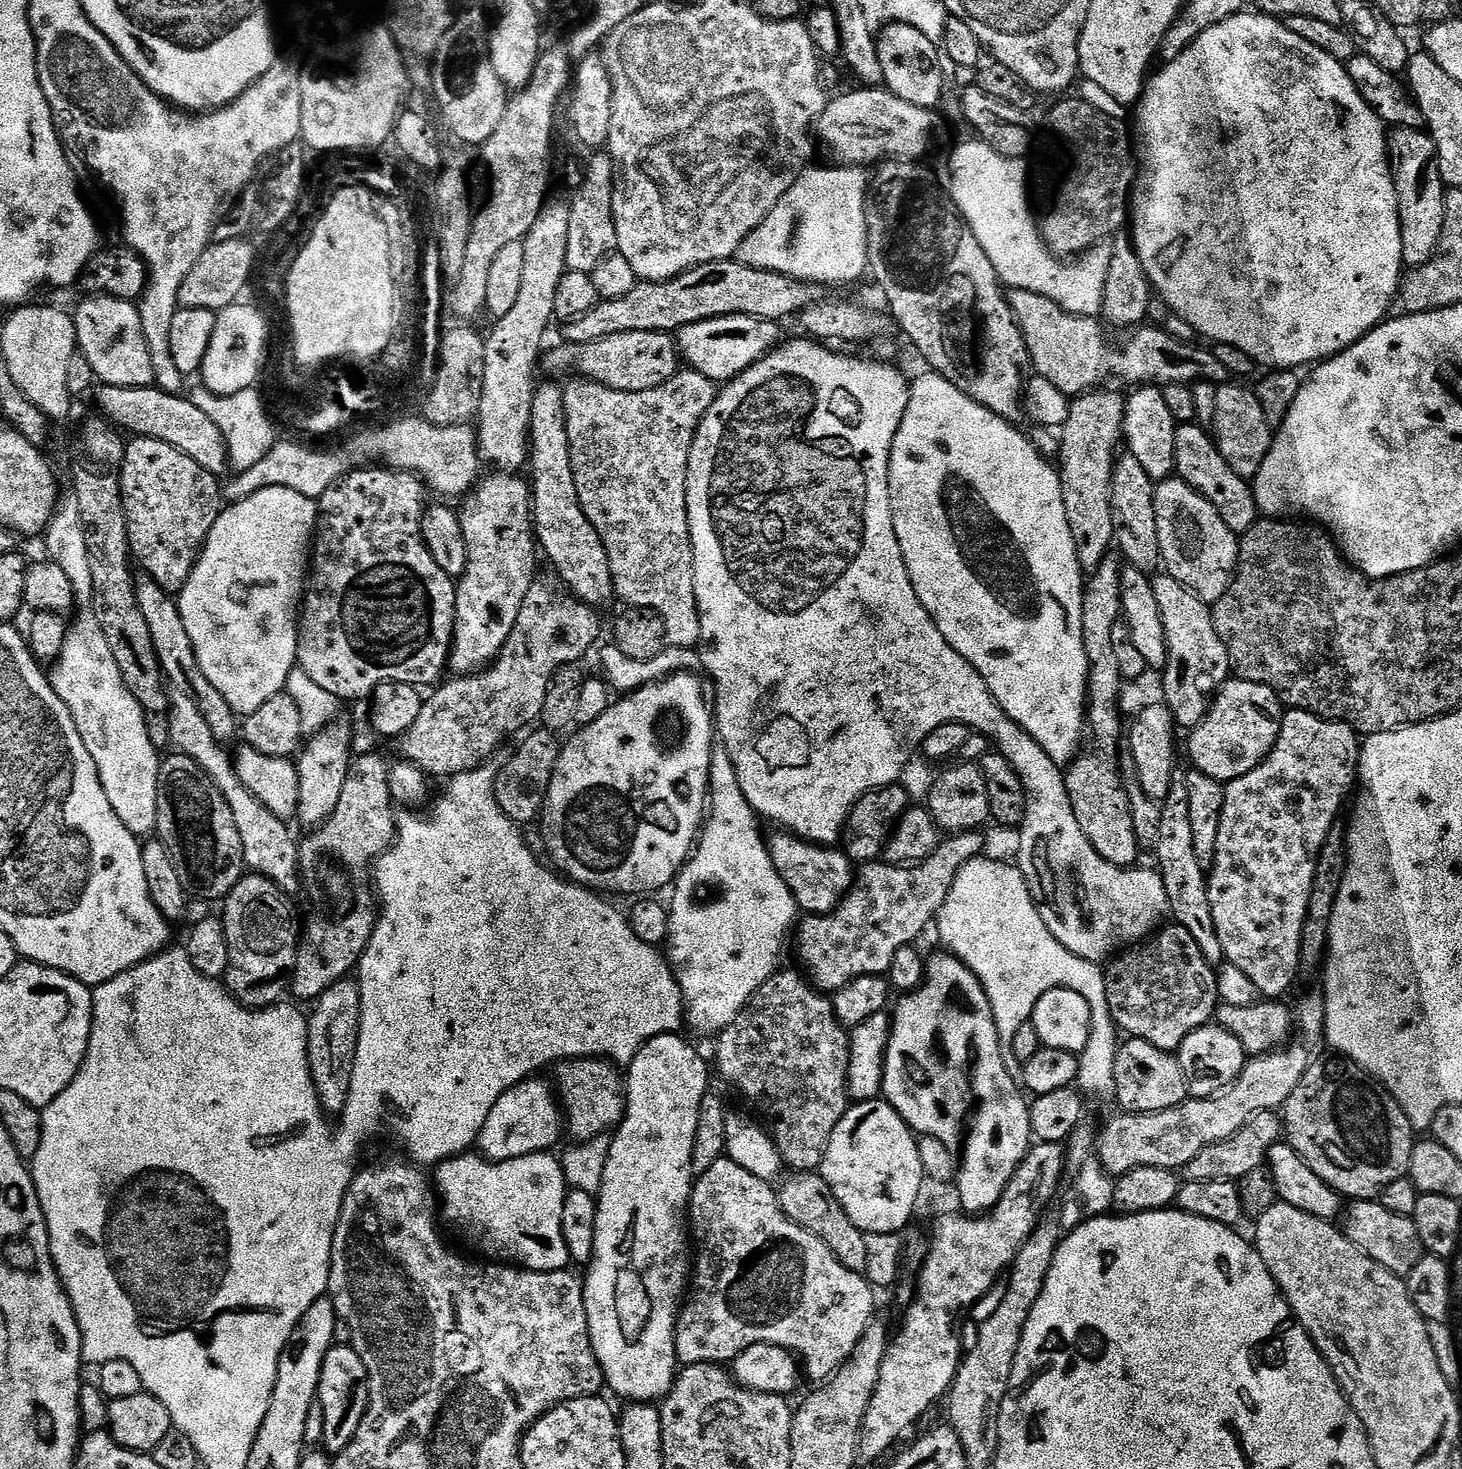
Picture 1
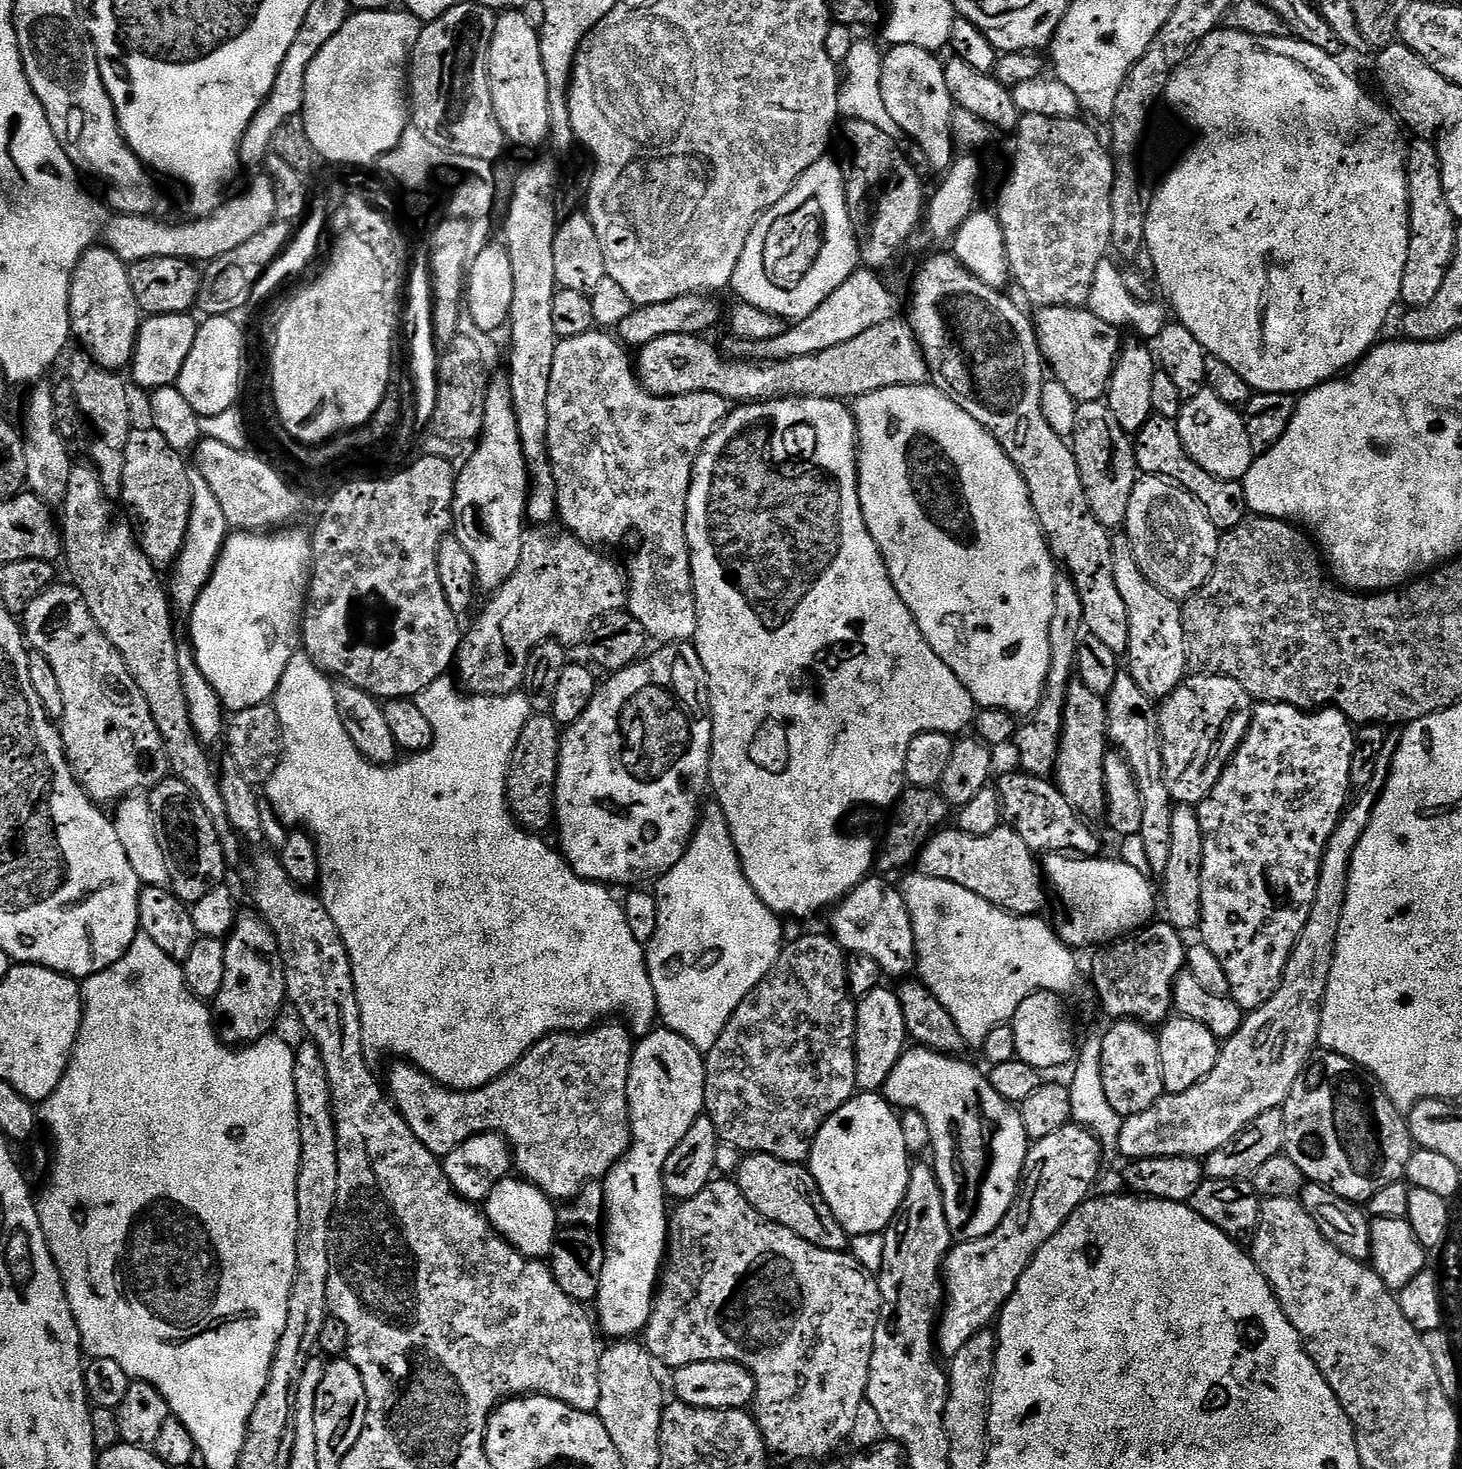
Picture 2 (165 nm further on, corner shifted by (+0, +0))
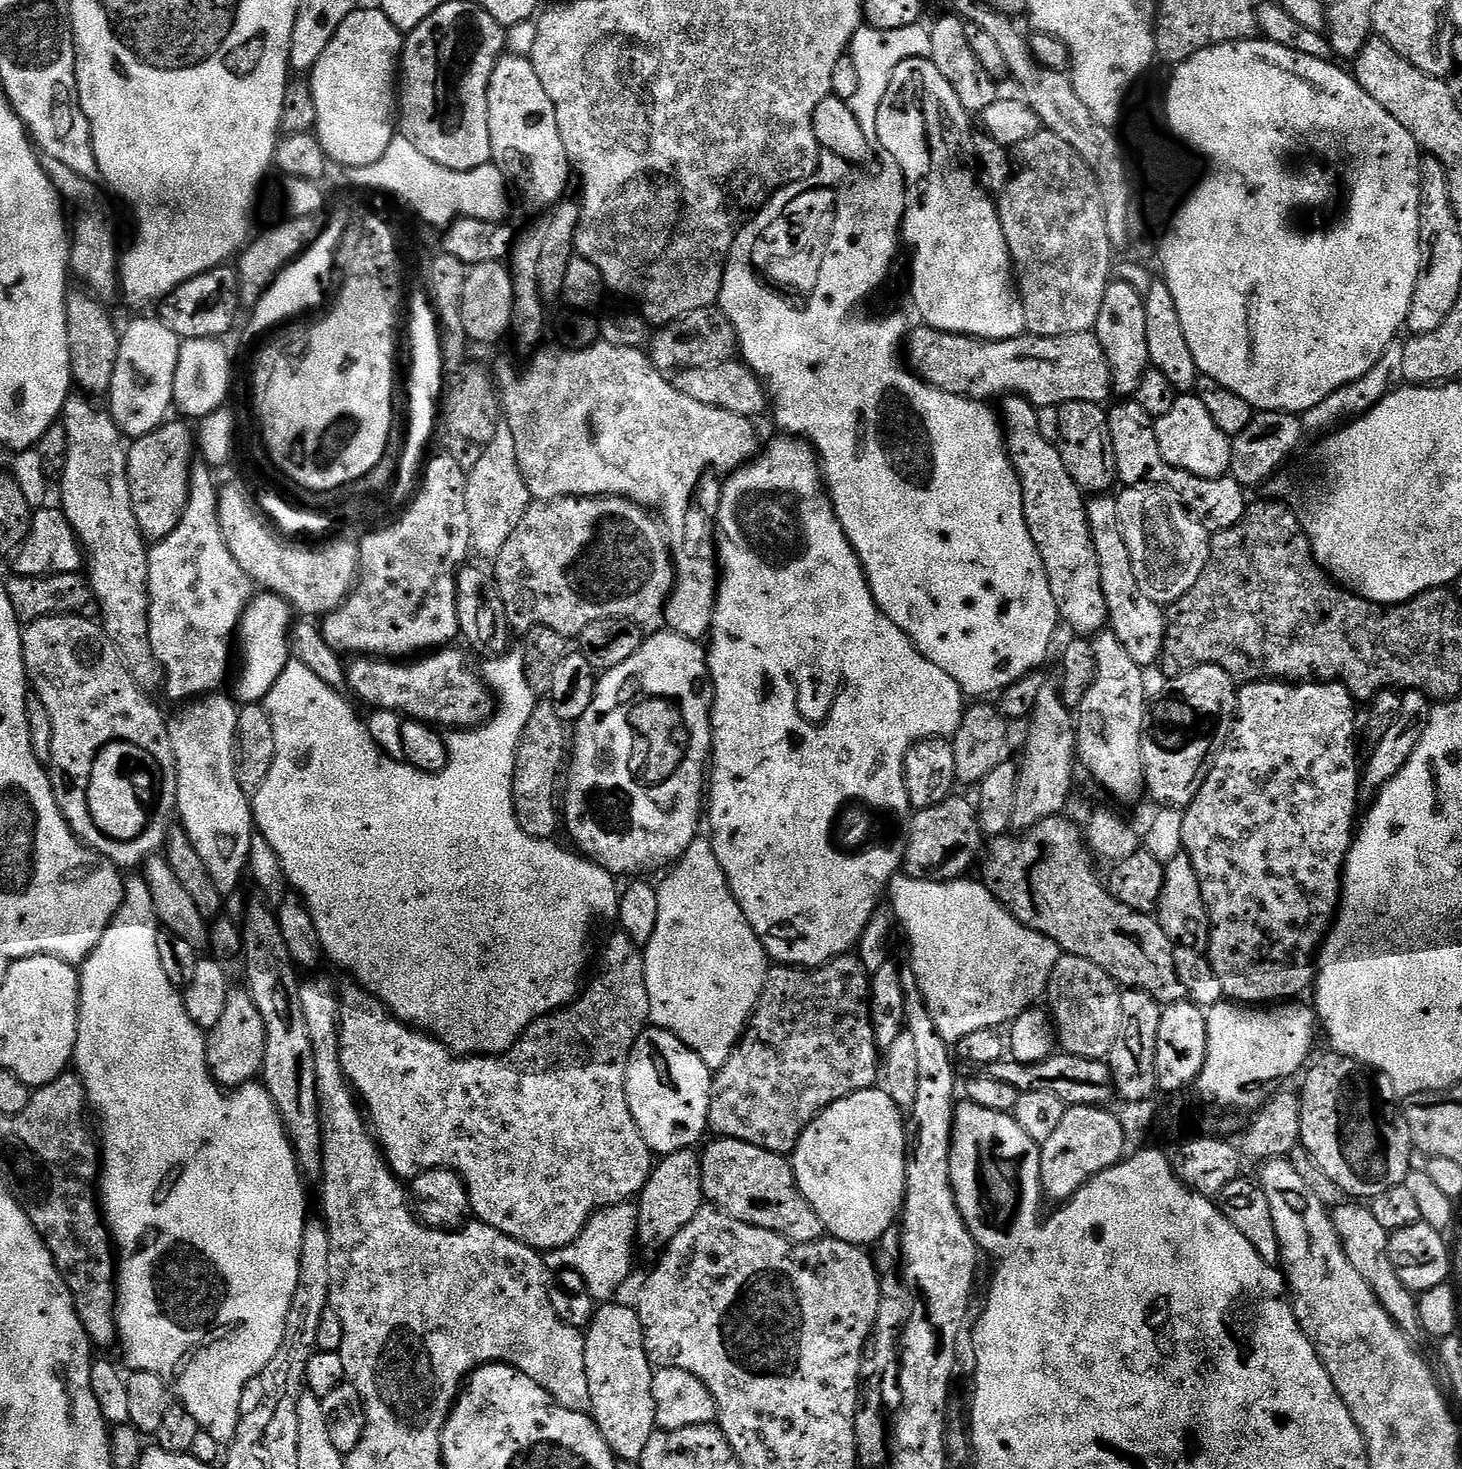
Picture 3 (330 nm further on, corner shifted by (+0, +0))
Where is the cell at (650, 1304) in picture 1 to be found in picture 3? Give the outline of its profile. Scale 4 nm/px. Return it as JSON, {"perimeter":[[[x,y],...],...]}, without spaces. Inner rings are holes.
{"perimeter":[[[649,1026],[640,1033],[628,1059],[626,1098],[630,1102],[630,1114],[634,1114],[634,1122],[653,1153],[667,1154],[681,1152],[684,1148],[692,1148],[703,1138],[704,1132],[709,1131],[708,1111],[713,1079],[713,1069],[708,1068],[694,1054],[694,1050],[687,1048],[674,1034],[655,1026]]]}

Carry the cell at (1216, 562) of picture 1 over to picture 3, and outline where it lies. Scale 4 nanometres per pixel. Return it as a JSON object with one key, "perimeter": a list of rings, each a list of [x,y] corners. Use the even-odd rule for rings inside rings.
{"perimeter":[[[1129,484],[1121,487],[1116,496],[1116,505],[1126,546],[1130,550],[1130,562],[1134,562],[1134,578],[1138,578],[1142,594],[1161,606],[1171,606],[1174,601],[1181,600],[1190,586],[1198,582],[1202,570],[1208,568],[1208,559],[1212,553],[1212,536],[1208,529],[1198,522],[1198,518],[1188,511],[1188,507],[1169,488],[1162,486]]]}

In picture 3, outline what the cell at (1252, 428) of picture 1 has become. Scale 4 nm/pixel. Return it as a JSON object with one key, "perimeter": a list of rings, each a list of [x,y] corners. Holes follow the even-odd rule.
{"perimeter":[[[1177,395],[1174,406],[1170,406],[1167,414],[1159,416],[1155,425],[1158,450],[1162,450],[1162,458],[1166,458],[1170,466],[1202,478],[1229,475],[1232,466],[1232,441],[1226,433],[1218,430],[1214,418],[1210,418],[1206,406],[1202,406],[1196,395]]]}

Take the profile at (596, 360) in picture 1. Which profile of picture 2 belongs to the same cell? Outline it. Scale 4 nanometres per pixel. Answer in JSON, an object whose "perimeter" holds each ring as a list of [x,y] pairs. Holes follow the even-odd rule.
{"perimeter":[[[903,318],[870,326],[870,330],[858,334],[858,338],[850,338],[850,342],[842,342],[842,346],[834,346],[831,350],[779,362],[753,362],[748,358],[723,356],[704,339],[708,338],[700,334],[666,334],[639,349],[634,367],[645,390],[655,396],[686,396],[695,392],[718,394],[737,405],[759,404],[761,400],[779,400],[785,396],[817,396],[823,400],[848,402],[874,390],[918,386],[930,380],[924,347],[911,323]]]}

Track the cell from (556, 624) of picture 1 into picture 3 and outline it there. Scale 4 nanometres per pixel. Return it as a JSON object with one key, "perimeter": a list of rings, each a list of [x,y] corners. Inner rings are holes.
{"perimeter":[[[567,496],[561,500],[538,500],[532,502],[525,512],[525,517],[522,518],[521,522],[518,523],[518,528],[514,530],[513,534],[510,535],[509,541],[502,546],[502,550],[494,559],[494,575],[496,577],[496,585],[500,587],[500,597],[502,602],[506,606],[506,614],[508,615],[509,621],[517,633],[527,634],[531,628],[546,627],[553,628],[559,632],[567,634],[569,637],[578,638],[582,634],[582,630],[586,630],[586,626],[590,626],[594,622],[602,622],[603,620],[633,620],[635,624],[644,626],[647,625],[647,620],[652,620],[661,615],[664,611],[665,604],[668,603],[669,596],[672,595],[672,590],[676,586],[676,566],[672,558],[672,549],[668,546],[668,537],[665,529],[662,527],[661,521],[657,519],[651,511],[645,510],[640,507],[639,504],[634,503],[632,500],[627,500],[625,496]]]}

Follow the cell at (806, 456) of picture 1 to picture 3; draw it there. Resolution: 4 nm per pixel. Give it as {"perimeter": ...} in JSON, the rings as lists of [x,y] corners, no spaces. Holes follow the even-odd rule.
{"perimeter":[[[803,438],[780,439],[784,440],[774,441],[769,448],[767,445],[756,459],[733,471],[736,473],[725,482],[720,492],[720,509],[716,516],[714,512],[718,525],[718,564],[722,575],[718,580],[710,633],[712,648],[707,649],[708,675],[714,681],[714,699],[706,820],[712,823],[710,839],[714,854],[726,874],[742,914],[748,919],[748,925],[760,937],[765,953],[771,959],[773,956],[777,965],[815,970],[835,956],[851,953],[859,945],[860,935],[881,903],[888,883],[901,871],[904,862],[904,852],[872,852],[872,856],[864,856],[864,860],[844,860],[843,850],[839,847],[828,848],[828,820],[832,820],[832,812],[842,811],[845,807],[844,796],[872,796],[876,804],[896,808],[896,812],[913,808],[904,781],[906,754],[920,740],[955,736],[966,711],[966,697],[958,682],[954,682],[946,670],[938,670],[934,662],[927,660],[910,637],[876,604],[860,556],[852,548],[842,530],[842,522],[838,522],[832,508],[832,497],[822,479],[818,457],[811,443]]]}

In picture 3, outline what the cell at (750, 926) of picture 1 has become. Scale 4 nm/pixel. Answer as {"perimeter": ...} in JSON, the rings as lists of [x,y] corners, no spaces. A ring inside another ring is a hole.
{"perimeter":[[[698,838],[691,844],[684,855],[671,865],[670,871],[667,873],[661,884],[658,884],[656,893],[658,894],[658,926],[654,926],[654,938],[650,938],[648,944],[643,945],[644,953],[644,977],[646,978],[646,990],[650,994],[650,1014],[649,1021],[655,1027],[666,1030],[670,1034],[674,1034],[681,1040],[687,1048],[694,1050],[694,1054],[698,1056],[713,1070],[718,1070],[730,1058],[730,1054],[735,1050],[740,1042],[740,1037],[744,1035],[744,1029],[752,1015],[756,1011],[756,1003],[760,1000],[760,992],[764,989],[764,981],[766,979],[766,953],[763,943],[756,931],[748,925],[748,919],[742,914],[742,910],[738,906],[738,902],[734,898],[734,894],[728,885],[726,874],[722,870],[722,866],[718,862],[718,858],[712,849],[712,841],[708,838]]]}

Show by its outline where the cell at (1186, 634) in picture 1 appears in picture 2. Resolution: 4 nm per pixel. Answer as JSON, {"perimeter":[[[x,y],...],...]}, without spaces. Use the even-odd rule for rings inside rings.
{"perimeter":[[[1127,539],[1115,541],[1114,564],[1115,581],[1118,592],[1122,594],[1128,610],[1130,642],[1126,653],[1127,671],[1136,679],[1138,686],[1153,701],[1163,701],[1179,684],[1183,684],[1190,672],[1188,655],[1188,634],[1184,630],[1184,613],[1181,605],[1173,597],[1161,592],[1146,578],[1132,553],[1132,546]]]}

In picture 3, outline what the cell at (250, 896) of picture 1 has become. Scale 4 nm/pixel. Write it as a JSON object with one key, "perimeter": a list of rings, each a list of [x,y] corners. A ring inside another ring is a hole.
{"perimeter":[[[247,990],[229,991],[222,1022],[210,1029],[206,1039],[208,1066],[221,1088],[241,1088],[244,1084],[253,1083],[261,1075],[266,1054],[266,1026],[258,1006],[254,1004],[254,998]]]}

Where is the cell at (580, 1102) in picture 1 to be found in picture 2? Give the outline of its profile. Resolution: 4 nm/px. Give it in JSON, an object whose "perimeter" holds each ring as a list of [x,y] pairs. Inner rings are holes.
{"perimeter":[[[601,1022],[595,1028],[590,1028],[588,1031],[579,1034],[574,1032],[554,1032],[551,1036],[547,1036],[545,1040],[538,1041],[505,1076],[498,1077],[498,1079],[490,1082],[485,1088],[475,1088],[473,1092],[457,1092],[454,1088],[446,1088],[434,1078],[430,1078],[422,1069],[416,1067],[415,1064],[407,1062],[393,1063],[396,1065],[389,1070],[388,1080],[386,1076],[386,1088],[396,1107],[404,1115],[404,1121],[410,1126],[410,1130],[414,1130],[414,1138],[418,1138],[418,1142],[422,1142],[426,1146],[426,1150],[430,1150],[438,1158],[448,1156],[458,1145],[466,1142],[472,1136],[479,1136],[484,1132],[498,1132],[508,1141],[514,1153],[515,1171],[523,1179],[527,1180],[535,1188],[540,1188],[548,1195],[549,1200],[553,1202],[572,1202],[576,1200],[580,1191],[588,1183],[603,1181],[607,1177],[608,1172],[626,1155],[628,1147],[632,1145],[632,1126],[628,1122],[628,1079],[632,1069],[634,1040],[630,1035],[630,1028],[627,1023],[612,1023]]]}

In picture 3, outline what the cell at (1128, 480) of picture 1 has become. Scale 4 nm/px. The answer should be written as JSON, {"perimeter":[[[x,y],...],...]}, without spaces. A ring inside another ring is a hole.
{"perimeter":[[[1066,402],[1061,404],[1059,409],[1061,434],[1058,447],[1070,478],[1074,478],[1074,482],[1085,494],[1111,493],[1117,487],[1118,481],[1114,441],[1110,438],[1107,411],[1094,402]]]}

